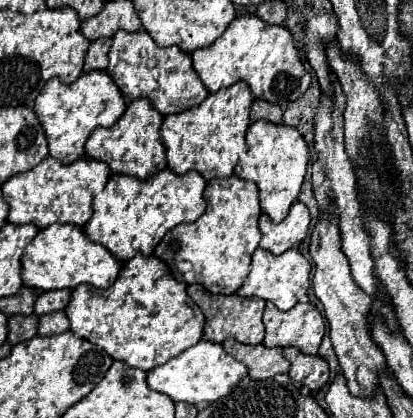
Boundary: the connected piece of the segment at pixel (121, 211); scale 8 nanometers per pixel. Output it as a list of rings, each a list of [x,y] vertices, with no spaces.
[[[170,168],[140,180],[136,176],[110,174],[104,190],[94,198],[92,220],[84,232],[90,240],[104,244],[118,260],[130,260],[136,254],[152,254],[162,236],[180,222],[194,222],[204,214],[208,202],[204,198],[206,180],[196,172],[176,174]]]

